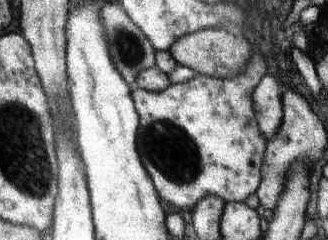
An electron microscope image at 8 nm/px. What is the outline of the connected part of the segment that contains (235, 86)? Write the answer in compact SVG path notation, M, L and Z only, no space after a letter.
M253 52L244 73L232 79L197 74L194 79L174 83L164 91L149 92L140 87L134 89L135 107L142 120L138 148L144 167L151 174L159 198L165 205L178 212L190 211L210 195L216 195L225 202L244 202L248 195L259 189L267 143L255 114L254 91L266 77L266 70L264 57Z

